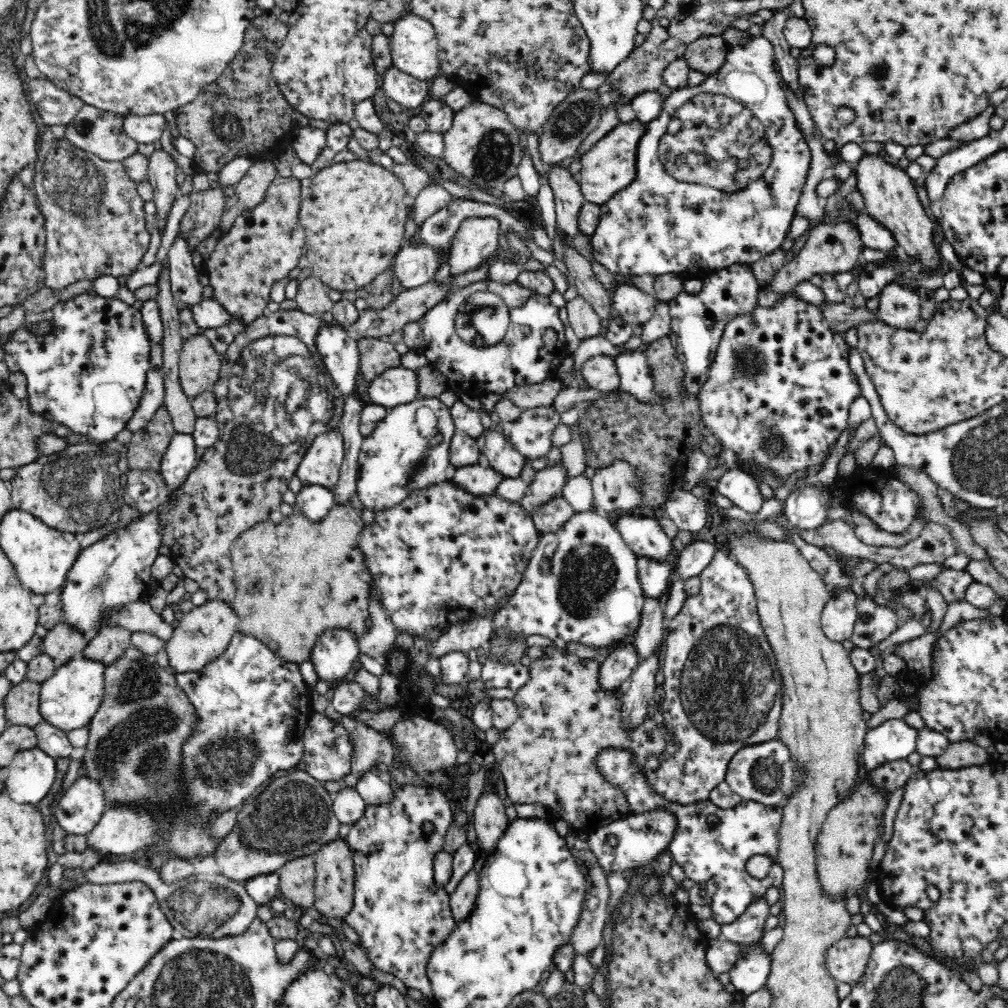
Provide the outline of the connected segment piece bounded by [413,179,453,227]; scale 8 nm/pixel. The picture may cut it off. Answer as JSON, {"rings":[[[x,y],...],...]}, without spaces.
{"rings":[[[430,180],[430,184],[424,188],[413,199],[415,206],[414,222],[415,225],[421,226],[426,218],[430,218],[432,214],[436,214],[438,210],[446,208],[453,197],[438,183],[438,181]]]}

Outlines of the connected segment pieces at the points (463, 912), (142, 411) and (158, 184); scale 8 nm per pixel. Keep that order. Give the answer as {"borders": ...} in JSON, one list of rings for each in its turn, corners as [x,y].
{"borders":[[[[472,868],[450,895],[450,907],[456,923],[462,923],[472,915],[480,891],[479,879],[480,874]]],[[[151,368],[148,370],[146,387],[140,400],[139,408],[136,412],[133,412],[134,416],[132,416],[132,419],[127,423],[127,428],[125,429],[133,434],[138,430],[142,430],[142,428],[152,420],[158,408],[163,406],[165,386],[162,368]]],[[[156,149],[148,158],[148,181],[154,190],[156,230],[160,232],[166,228],[170,208],[180,195],[177,170],[176,162],[163,149]]]]}

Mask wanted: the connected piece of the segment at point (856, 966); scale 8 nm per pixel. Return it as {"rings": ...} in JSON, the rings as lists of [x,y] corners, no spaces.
{"rings":[[[862,936],[842,938],[828,948],[825,963],[830,976],[837,983],[854,985],[860,982],[873,950],[873,945]]]}

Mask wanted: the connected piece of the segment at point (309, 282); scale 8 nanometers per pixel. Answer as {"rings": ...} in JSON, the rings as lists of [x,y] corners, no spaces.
{"rings":[[[315,275],[302,279],[298,286],[298,294],[294,298],[297,309],[319,317],[329,315],[334,302],[328,296],[328,289],[330,288]]]}

